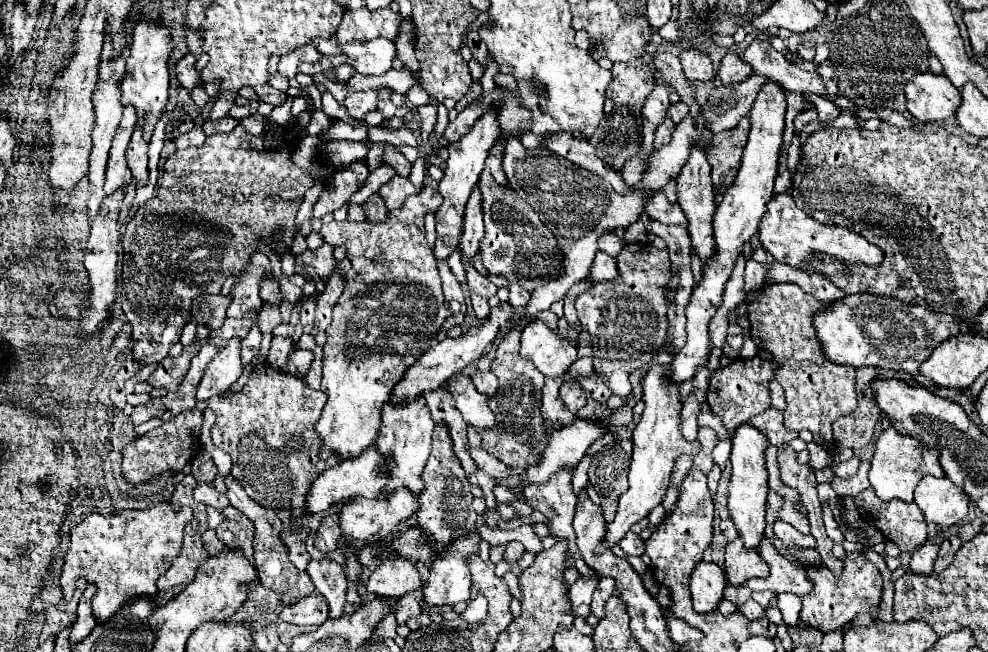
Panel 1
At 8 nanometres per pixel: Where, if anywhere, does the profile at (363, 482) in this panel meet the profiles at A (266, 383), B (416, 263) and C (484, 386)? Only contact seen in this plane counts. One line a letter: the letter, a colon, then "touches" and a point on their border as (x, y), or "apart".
A: touches (315, 479)
B: touches (360, 453)
C: apart

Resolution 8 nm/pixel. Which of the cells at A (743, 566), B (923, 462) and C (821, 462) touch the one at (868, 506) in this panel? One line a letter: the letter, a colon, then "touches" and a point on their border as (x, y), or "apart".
A: apart
B: touches (889, 499)
C: apart

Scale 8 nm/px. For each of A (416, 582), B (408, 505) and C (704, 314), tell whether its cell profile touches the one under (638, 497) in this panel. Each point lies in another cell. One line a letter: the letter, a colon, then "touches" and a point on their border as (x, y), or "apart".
A: apart
B: apart
C: touches (671, 375)

